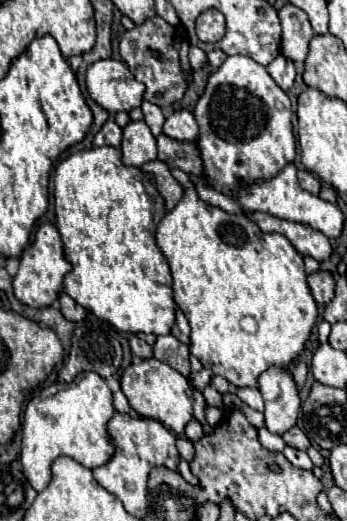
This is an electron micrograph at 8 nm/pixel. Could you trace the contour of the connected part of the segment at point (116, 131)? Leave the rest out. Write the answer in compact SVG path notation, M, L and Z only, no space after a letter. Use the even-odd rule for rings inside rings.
M110 117L102 129L96 133L94 137L94 145L110 145L110 147L120 147L122 143L122 129L114 123L114 119Z

